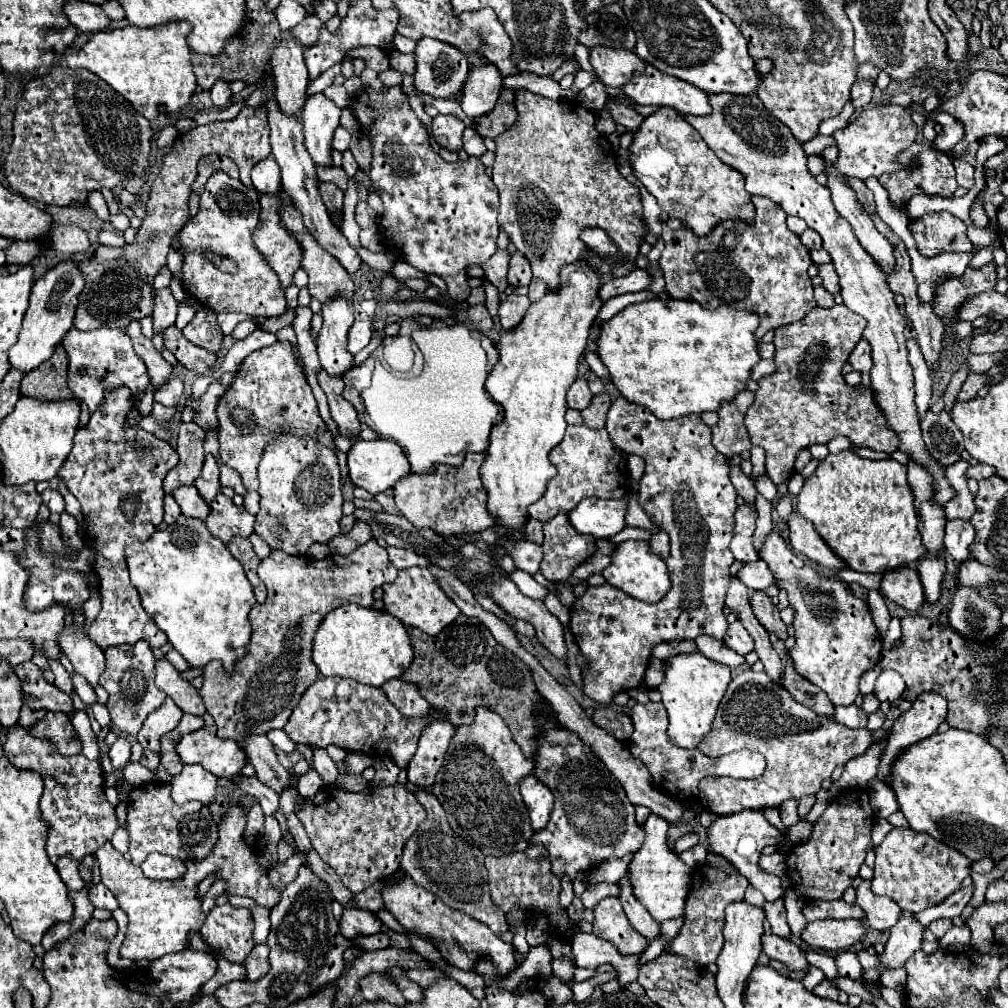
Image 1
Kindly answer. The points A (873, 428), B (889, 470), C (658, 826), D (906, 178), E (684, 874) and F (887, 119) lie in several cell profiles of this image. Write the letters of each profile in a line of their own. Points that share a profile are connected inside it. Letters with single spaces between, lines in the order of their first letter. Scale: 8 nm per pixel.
A
B
C E
D
F

